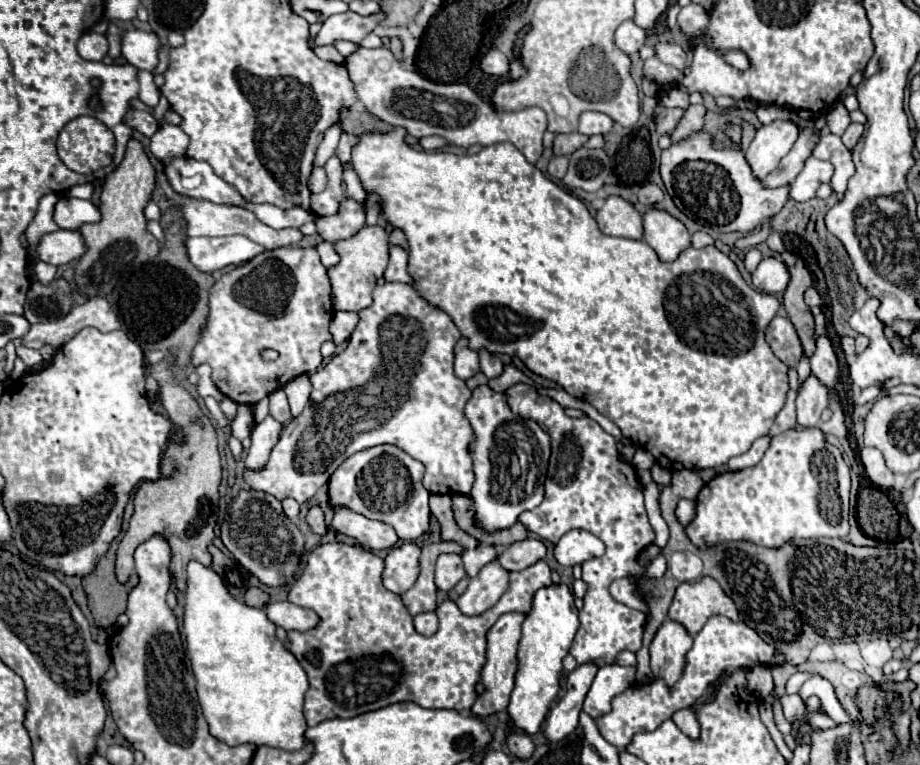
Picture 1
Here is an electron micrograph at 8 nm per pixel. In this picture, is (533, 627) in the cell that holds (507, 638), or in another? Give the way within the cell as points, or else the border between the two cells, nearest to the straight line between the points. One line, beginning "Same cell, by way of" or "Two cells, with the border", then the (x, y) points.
Two cells, with the border (506, 710), (512, 690), (514, 689), (514, 676), (516, 675), (518, 663), (518, 644), (521, 638), (521, 629), (525, 615)

